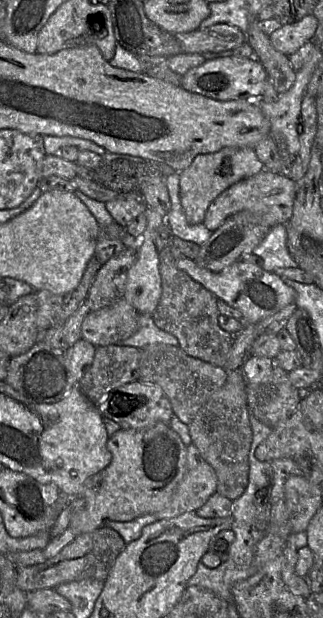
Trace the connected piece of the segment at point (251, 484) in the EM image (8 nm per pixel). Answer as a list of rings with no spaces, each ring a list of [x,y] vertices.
[[[250,410],[249,421],[253,440],[249,451],[248,485],[244,493],[232,501],[233,524],[231,529],[235,533],[235,541],[229,549],[229,558],[214,569],[206,567],[199,561],[195,574],[188,580],[188,586],[199,586],[207,589],[226,602],[232,602],[231,587],[233,582],[250,574],[248,567],[254,561],[256,545],[260,540],[267,534],[277,534],[286,543],[292,532],[285,504],[285,482],[293,475],[304,477],[303,471],[291,458],[261,462],[255,457],[256,448],[270,435],[272,428],[259,421]]]

